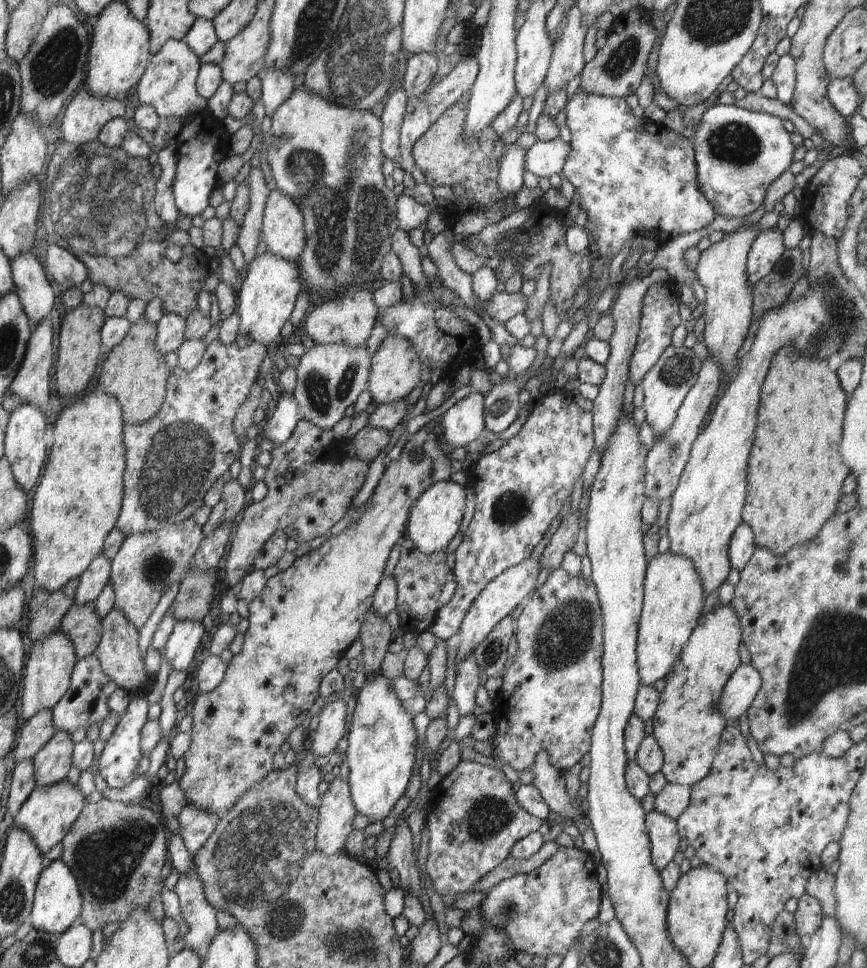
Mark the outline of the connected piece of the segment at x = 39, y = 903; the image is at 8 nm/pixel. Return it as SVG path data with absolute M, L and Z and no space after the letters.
M60 858L43 867L34 893L31 923L34 929L52 934L62 934L80 919L83 898L68 865Z

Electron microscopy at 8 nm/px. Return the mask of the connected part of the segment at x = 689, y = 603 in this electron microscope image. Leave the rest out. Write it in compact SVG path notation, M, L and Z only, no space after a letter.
M672 551L658 553L650 562L644 579L644 598L637 630L637 667L642 684L652 685L666 677L704 608L706 594L700 575L689 558Z

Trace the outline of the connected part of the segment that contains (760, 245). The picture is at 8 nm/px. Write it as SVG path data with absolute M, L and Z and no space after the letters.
M777 226L757 234L746 261L747 277L751 288L761 278L770 274L785 249L783 234L777 229Z

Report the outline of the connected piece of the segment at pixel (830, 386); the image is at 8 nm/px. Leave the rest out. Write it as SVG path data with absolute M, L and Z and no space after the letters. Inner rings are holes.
M792 344L786 345L783 349L777 351L772 357L771 365L762 383L762 392L760 392L758 426L756 426L756 438L754 438L754 446L752 446L750 460L748 460L748 490L742 515L743 522L752 529L757 546L767 548L774 556L784 556L795 546L812 540L820 532L824 523L837 512L838 500L842 498L842 492L840 492L840 490L842 490L842 482L844 482L844 478L848 476L848 468L844 466L844 462L842 462L842 458L840 458L840 454L838 454L838 446L840 446L840 442L842 442L842 420L844 420L844 412L846 412L846 394L842 392L842 386L840 386L840 382L838 382L838 376L828 370L828 364L826 364L826 362L802 358L793 348Z

